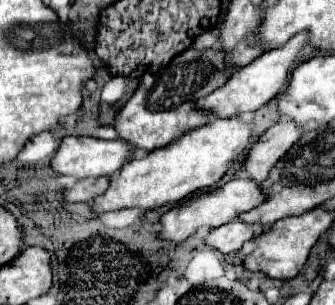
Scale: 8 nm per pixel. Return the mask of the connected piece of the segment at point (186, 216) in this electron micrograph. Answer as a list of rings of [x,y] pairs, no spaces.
[[[250,178],[230,180],[230,182],[226,182],[226,184],[222,184],[214,190],[196,194],[194,198],[188,198],[186,202],[170,208],[160,220],[162,226],[164,226],[162,232],[160,232],[160,238],[172,240],[172,242],[182,242],[182,240],[190,238],[198,228],[202,228],[202,226],[208,226],[208,228],[222,226],[222,224],[238,218],[238,214],[256,208],[258,204],[262,204],[262,200],[266,200],[266,194],[262,192],[258,182],[254,182]]]

